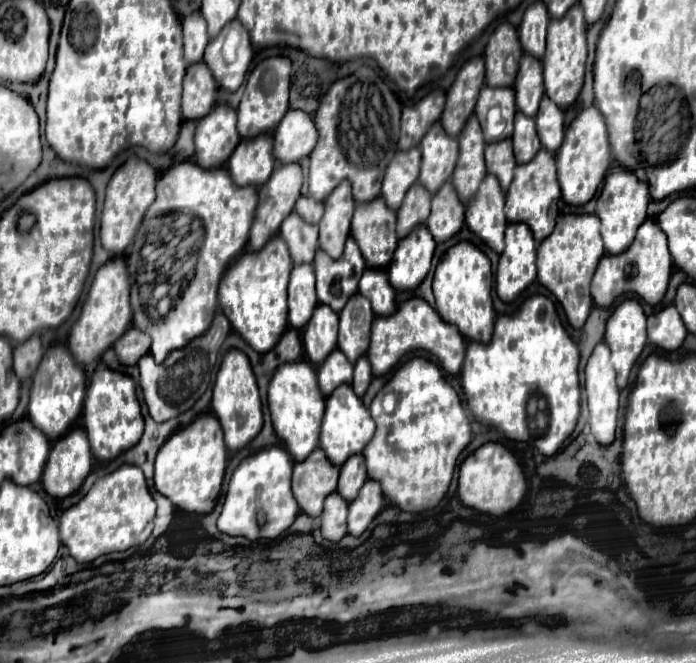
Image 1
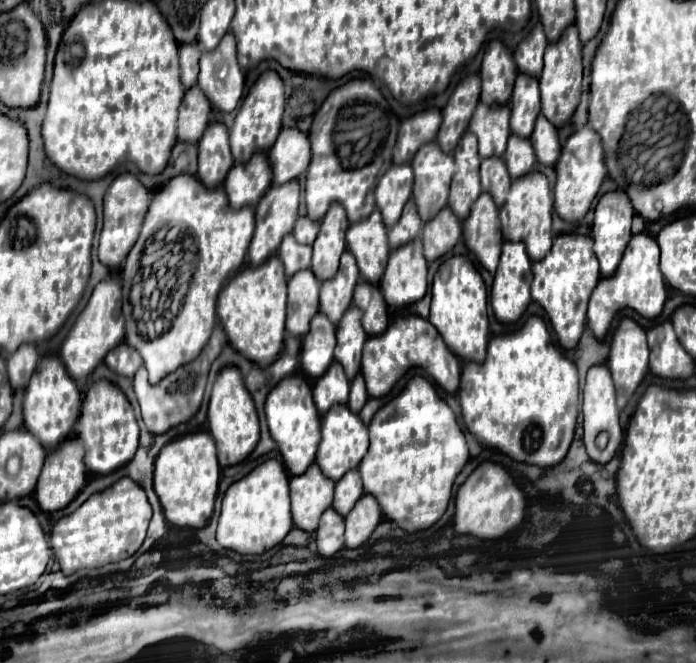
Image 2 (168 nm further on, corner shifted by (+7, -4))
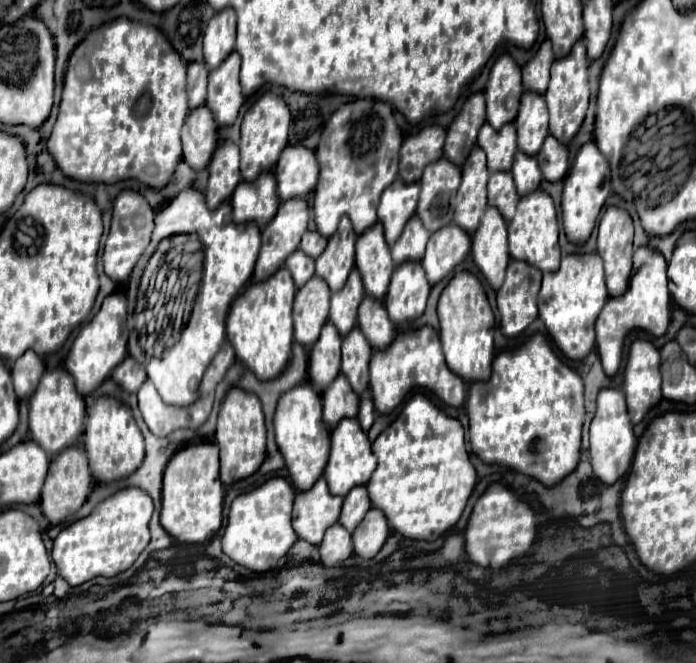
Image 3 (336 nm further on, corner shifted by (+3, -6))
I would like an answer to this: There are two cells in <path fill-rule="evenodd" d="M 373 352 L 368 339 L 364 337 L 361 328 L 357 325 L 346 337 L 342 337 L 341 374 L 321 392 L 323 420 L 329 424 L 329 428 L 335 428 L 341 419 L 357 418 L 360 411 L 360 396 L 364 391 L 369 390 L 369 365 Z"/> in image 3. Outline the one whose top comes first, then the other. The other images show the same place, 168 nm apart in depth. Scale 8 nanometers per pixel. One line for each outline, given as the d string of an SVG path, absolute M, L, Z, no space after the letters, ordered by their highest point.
M357 325L346 337L342 337L341 374L345 375L359 396L369 390L369 365L373 352L368 339Z
M339 374L329 387L321 392L323 420L329 428L335 428L346 418L357 418L360 411L360 396L353 391L345 375Z

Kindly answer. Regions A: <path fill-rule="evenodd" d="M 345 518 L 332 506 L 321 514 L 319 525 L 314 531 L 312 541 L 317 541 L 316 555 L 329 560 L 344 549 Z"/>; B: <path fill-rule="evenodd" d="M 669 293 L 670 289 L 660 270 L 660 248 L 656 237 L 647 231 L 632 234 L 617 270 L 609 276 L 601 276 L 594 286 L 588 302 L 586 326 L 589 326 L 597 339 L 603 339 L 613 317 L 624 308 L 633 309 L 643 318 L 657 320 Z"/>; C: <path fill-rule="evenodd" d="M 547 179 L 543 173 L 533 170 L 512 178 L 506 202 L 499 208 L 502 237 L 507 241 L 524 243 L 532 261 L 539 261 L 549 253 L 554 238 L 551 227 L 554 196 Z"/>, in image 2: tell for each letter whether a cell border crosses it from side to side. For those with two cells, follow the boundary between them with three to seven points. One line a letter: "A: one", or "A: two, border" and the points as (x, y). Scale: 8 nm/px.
A: one
B: one
C: one

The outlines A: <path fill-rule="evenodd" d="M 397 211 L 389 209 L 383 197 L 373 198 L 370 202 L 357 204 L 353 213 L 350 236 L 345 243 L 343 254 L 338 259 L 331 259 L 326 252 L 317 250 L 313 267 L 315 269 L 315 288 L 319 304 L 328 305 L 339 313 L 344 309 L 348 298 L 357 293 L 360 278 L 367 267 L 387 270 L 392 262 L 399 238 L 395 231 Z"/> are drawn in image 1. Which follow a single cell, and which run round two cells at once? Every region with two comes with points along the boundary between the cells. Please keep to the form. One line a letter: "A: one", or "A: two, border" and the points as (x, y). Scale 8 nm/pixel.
A: two, border (351, 235), (360, 251), (367, 266)

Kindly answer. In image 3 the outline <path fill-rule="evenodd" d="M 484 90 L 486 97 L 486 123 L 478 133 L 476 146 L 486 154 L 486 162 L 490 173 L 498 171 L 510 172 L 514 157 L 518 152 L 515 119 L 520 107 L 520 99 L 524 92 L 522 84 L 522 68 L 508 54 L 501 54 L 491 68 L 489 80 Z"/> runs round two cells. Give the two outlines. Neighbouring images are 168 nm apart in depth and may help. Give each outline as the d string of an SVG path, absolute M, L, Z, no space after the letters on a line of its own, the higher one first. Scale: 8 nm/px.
M501 54L491 68L486 85L486 123L500 131L517 117L524 92L522 68L511 56Z
M485 123L479 130L476 146L486 154L490 173L510 172L518 152L515 124L507 123L500 131L495 131L489 123Z

